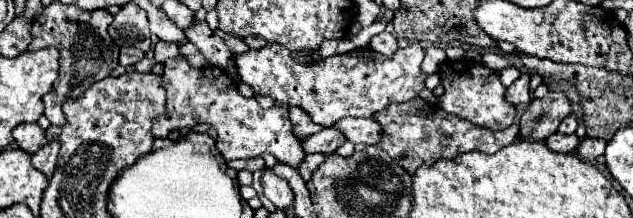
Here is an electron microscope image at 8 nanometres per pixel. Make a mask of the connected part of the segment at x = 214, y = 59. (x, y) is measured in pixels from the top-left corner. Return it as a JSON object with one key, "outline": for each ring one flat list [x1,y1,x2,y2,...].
{"outline":[[195,20,195,26,191,26,191,30,185,30,185,36,201,50,201,54,207,58,209,64,227,66,231,52,225,46,225,42,207,26,207,22]]}

